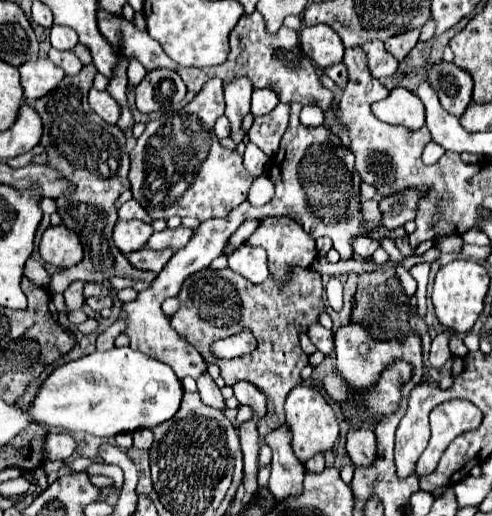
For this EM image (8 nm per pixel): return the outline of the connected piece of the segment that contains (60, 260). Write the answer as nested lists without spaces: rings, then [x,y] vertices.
[[[50,225],[42,235],[40,255],[58,269],[72,267],[82,261],[82,243],[74,231],[66,229],[66,225]]]

